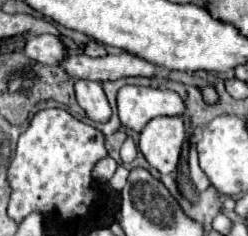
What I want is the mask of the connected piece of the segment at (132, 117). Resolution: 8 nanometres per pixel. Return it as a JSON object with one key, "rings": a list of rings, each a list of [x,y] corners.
{"rings":[[[123,86],[117,94],[117,108],[121,124],[135,132],[157,116],[185,114],[185,102],[177,92],[151,86]]]}

